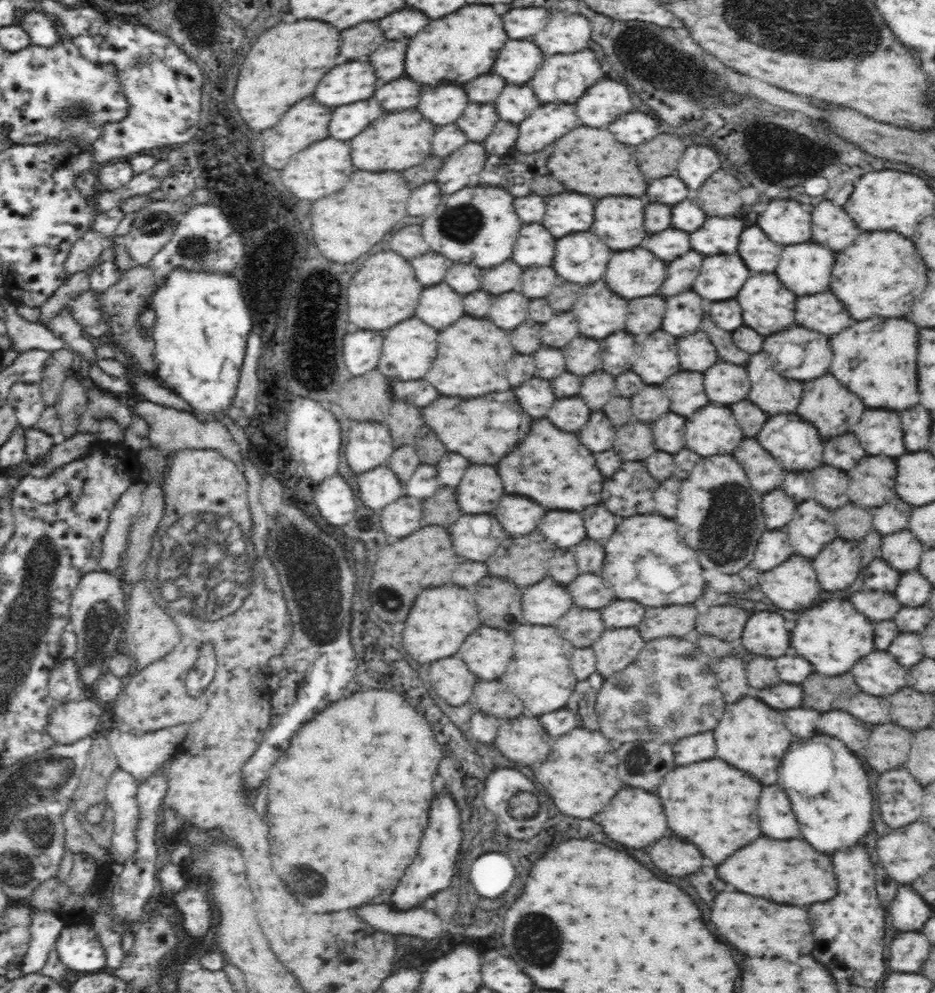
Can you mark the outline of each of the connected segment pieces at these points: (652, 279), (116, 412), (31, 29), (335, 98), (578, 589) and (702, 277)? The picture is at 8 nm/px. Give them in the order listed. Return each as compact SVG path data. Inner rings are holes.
M644 248L614 252L606 268L606 284L626 300L654 296L666 278L666 264Z
M98 386L86 393L87 404L81 415L78 433L95 432L97 422L104 416L110 417L123 428L130 427L132 422L131 409L122 404L117 395L100 389Z
M40 9L22 12L17 24L29 34L32 45L49 47L60 41L62 34L60 29L54 26L52 18L42 12Z
M350 62L332 68L320 80L314 98L324 106L342 106L368 100L376 90L376 74L370 62Z
M580 574L572 584L568 584L568 590L574 598L574 604L588 610L604 608L616 600L614 592L596 574Z
M738 254L710 256L704 258L704 266L694 282L694 290L710 302L736 298L748 276L750 272Z

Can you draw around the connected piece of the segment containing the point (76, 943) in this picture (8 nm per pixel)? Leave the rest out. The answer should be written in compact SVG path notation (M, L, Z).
M88 923L67 925L56 940L60 960L72 970L99 973L106 968L106 953Z

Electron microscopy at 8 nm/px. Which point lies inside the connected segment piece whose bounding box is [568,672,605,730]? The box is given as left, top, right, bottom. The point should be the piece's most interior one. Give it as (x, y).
(582, 702)

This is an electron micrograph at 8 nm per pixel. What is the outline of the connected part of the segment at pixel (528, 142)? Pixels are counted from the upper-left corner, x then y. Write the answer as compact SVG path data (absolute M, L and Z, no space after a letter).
M546 104L544 108L538 108L532 118L522 122L520 136L516 142L516 148L524 154L542 150L544 146L556 142L566 132L578 126L576 118L576 106L572 104Z

